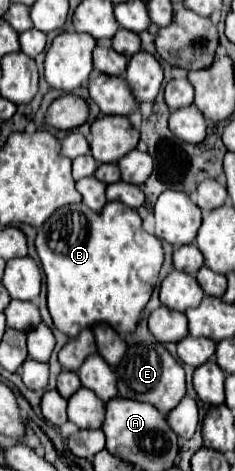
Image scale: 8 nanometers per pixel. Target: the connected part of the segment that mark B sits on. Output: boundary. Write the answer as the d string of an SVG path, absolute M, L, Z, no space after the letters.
M121 201L107 203L99 213L91 211L83 203L65 205L37 229L35 247L47 279L49 313L61 333L77 337L81 329L93 327L95 323L113 325L119 335L135 331L139 315L153 293L163 265L161 241L143 229L143 221L135 209L121 205Z

